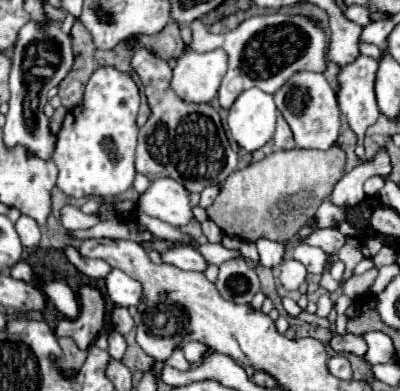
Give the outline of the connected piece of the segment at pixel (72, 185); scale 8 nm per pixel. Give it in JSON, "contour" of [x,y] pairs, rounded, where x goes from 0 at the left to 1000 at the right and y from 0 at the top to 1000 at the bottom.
{"contour":[[[285,171],[235,182],[215,217],[210,263],[175,279],[145,340],[135,417],[145,427],[145,478],[175,504],[290,504],[325,483],[335,463],[340,294],[350,238],[325,192]]]}

